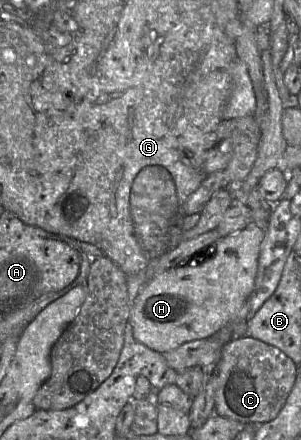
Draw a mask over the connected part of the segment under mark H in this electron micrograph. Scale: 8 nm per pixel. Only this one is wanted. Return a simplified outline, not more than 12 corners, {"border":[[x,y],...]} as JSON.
{"border":[[252,223],[145,284],[135,340],[164,354],[242,319]]}

